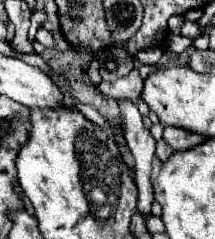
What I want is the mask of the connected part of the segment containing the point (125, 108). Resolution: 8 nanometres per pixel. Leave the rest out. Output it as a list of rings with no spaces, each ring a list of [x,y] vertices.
[[[120,100],[122,110],[122,130],[128,148],[134,154],[134,180],[138,186],[138,210],[142,214],[150,214],[152,204],[152,184],[150,184],[150,170],[152,158],[156,150],[156,140],[152,138],[150,130],[142,122],[142,114],[138,112],[136,104],[130,100]]]

